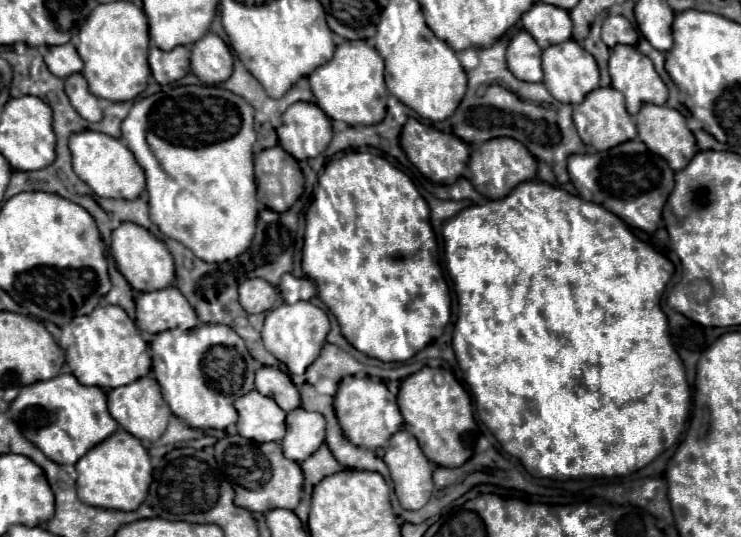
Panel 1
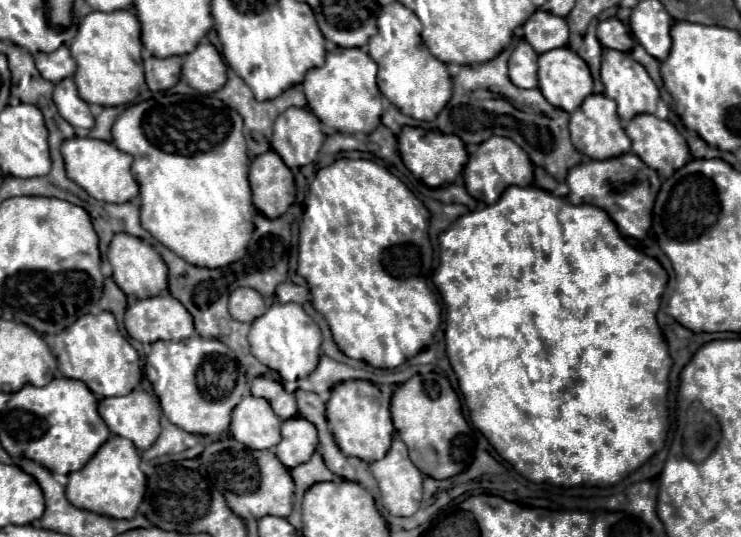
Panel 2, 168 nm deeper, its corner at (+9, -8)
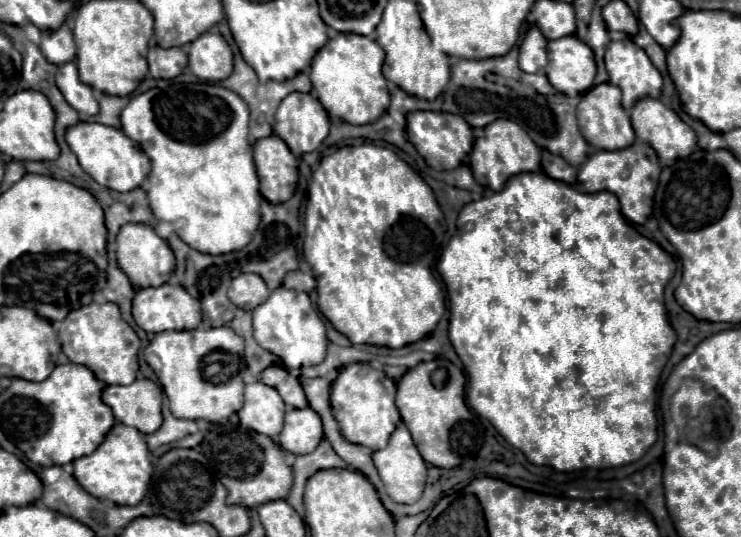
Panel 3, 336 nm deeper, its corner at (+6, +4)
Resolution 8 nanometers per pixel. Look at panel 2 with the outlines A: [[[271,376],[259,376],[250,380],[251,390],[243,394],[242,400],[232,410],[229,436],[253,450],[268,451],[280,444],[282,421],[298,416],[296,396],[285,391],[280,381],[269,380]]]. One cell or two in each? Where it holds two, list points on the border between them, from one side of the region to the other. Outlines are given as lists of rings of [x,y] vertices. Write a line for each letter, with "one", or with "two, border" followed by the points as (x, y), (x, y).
A: two, border (247, 393), (263, 397), (282, 420)

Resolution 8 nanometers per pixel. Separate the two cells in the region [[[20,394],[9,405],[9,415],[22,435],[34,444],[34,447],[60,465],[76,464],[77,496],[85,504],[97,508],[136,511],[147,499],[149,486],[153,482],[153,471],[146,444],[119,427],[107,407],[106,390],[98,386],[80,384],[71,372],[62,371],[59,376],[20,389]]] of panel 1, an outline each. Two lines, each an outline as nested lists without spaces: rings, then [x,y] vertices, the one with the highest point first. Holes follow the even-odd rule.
[[[62,371],[55,378],[29,384],[19,392],[9,405],[11,420],[34,447],[56,464],[76,464],[86,452],[119,427],[108,412],[106,390],[80,384],[71,372]]]
[[[118,427],[116,432],[96,444],[76,462],[77,496],[85,504],[97,508],[136,511],[147,499],[153,482],[153,471],[146,444]]]

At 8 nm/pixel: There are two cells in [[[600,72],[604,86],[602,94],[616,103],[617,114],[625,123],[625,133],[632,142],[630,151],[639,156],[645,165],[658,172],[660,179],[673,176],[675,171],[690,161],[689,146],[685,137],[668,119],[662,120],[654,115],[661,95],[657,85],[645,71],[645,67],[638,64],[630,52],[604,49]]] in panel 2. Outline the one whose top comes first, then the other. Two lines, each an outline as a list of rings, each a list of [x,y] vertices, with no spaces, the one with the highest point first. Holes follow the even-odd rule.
[[[604,49],[600,72],[600,79],[604,86],[602,94],[606,98],[615,101],[617,114],[623,123],[632,120],[632,118],[640,114],[654,114],[656,112],[656,105],[661,99],[660,90],[648,72],[645,71],[645,67],[638,64],[631,57],[630,52]]]
[[[640,114],[625,122],[624,130],[632,142],[630,151],[639,156],[645,165],[658,172],[662,180],[673,176],[675,171],[685,166],[691,159],[685,137],[668,119],[659,119],[654,114]]]

